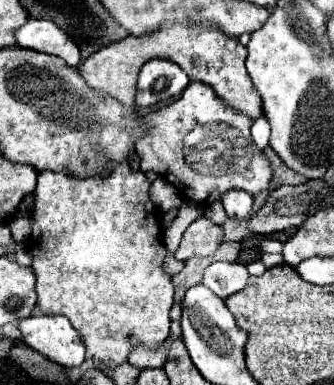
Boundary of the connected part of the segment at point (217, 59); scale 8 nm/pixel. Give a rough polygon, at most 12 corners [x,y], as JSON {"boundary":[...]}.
{"boundary":[[174,23],[90,55],[92,89],[134,105],[138,71],[168,57],[250,119],[246,47],[208,23]]}

